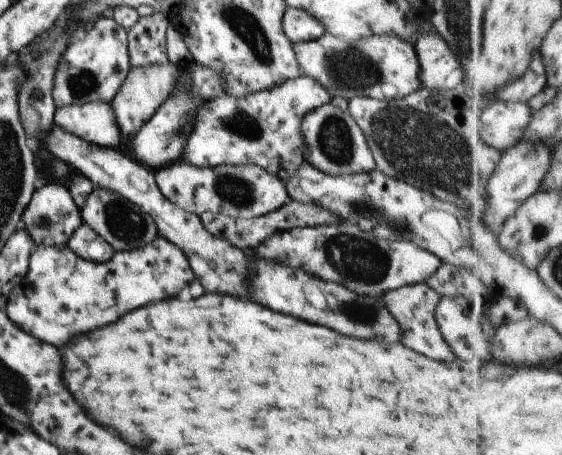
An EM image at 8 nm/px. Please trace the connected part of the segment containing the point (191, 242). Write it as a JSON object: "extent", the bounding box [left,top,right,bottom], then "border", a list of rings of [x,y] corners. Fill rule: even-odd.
{"extent":[42,123,250,297],"border":[[[56,123],[44,135],[42,143],[44,143],[42,147],[50,149],[52,155],[68,163],[73,172],[84,175],[93,186],[118,193],[141,207],[142,211],[149,213],[155,221],[159,235],[179,247],[184,255],[187,255],[195,278],[200,279],[200,283],[204,285],[208,293],[226,293],[226,295],[242,295],[242,297],[246,295],[247,279],[250,277],[250,271],[247,269],[247,251],[232,246],[224,238],[212,235],[202,225],[199,215],[180,209],[168,199],[164,199],[164,195],[158,189],[152,169],[136,162],[123,149],[100,147],[60,129]]]}

